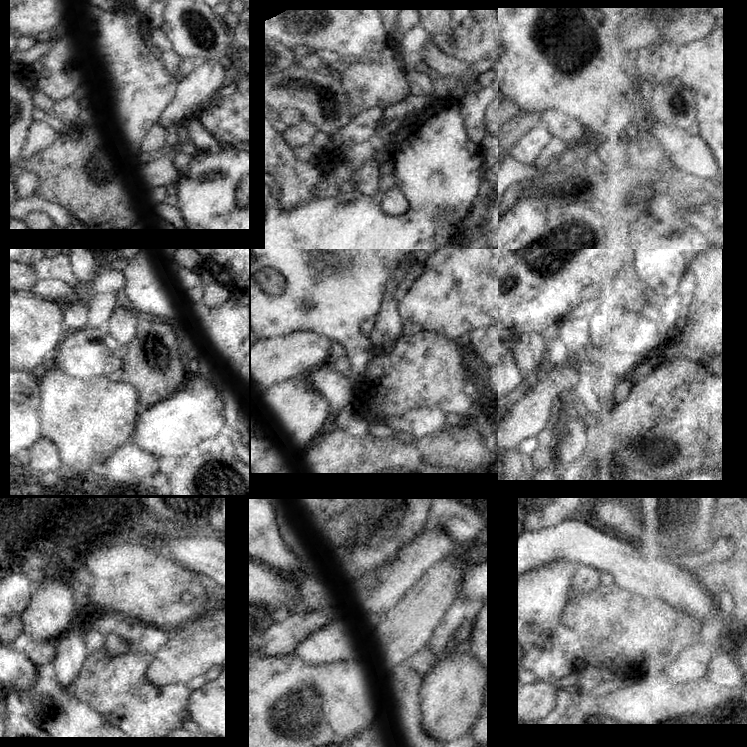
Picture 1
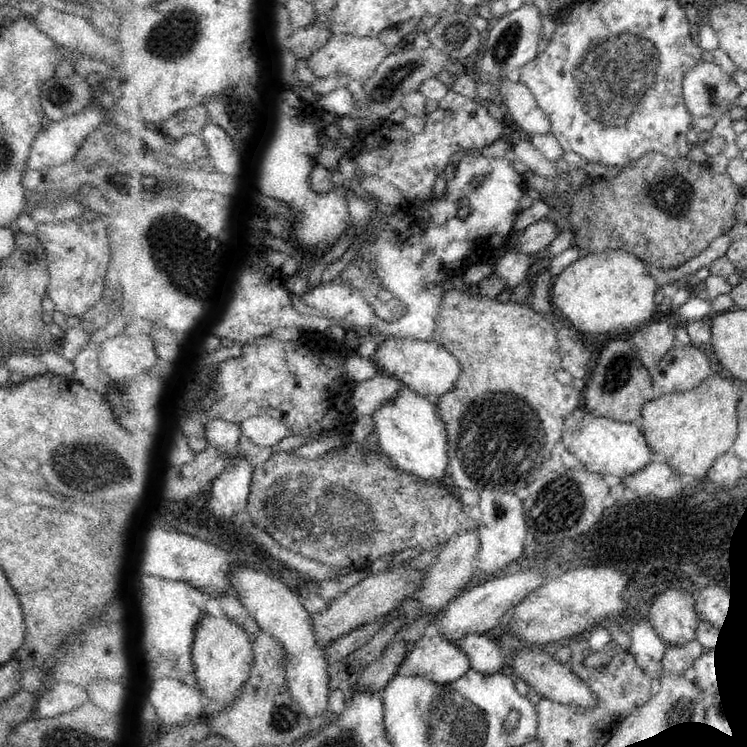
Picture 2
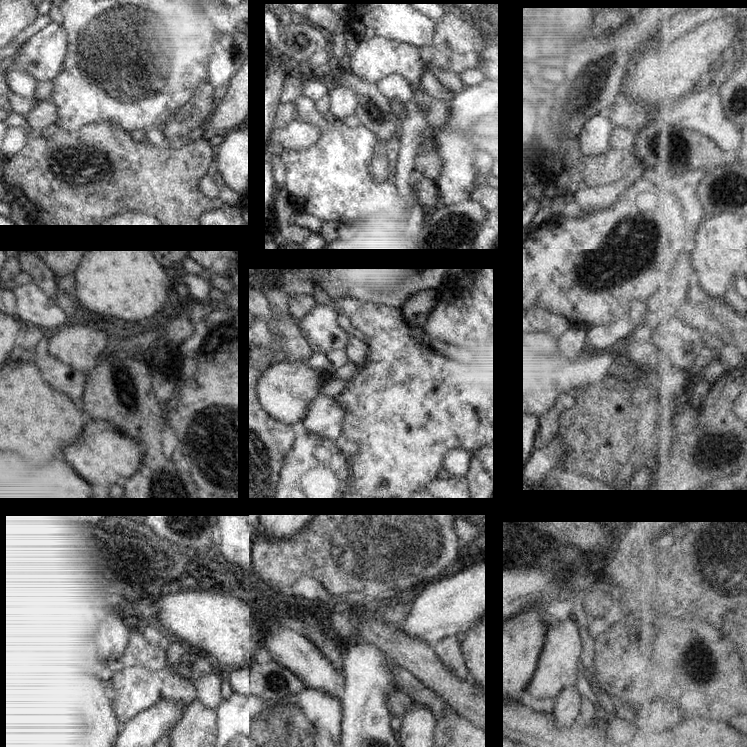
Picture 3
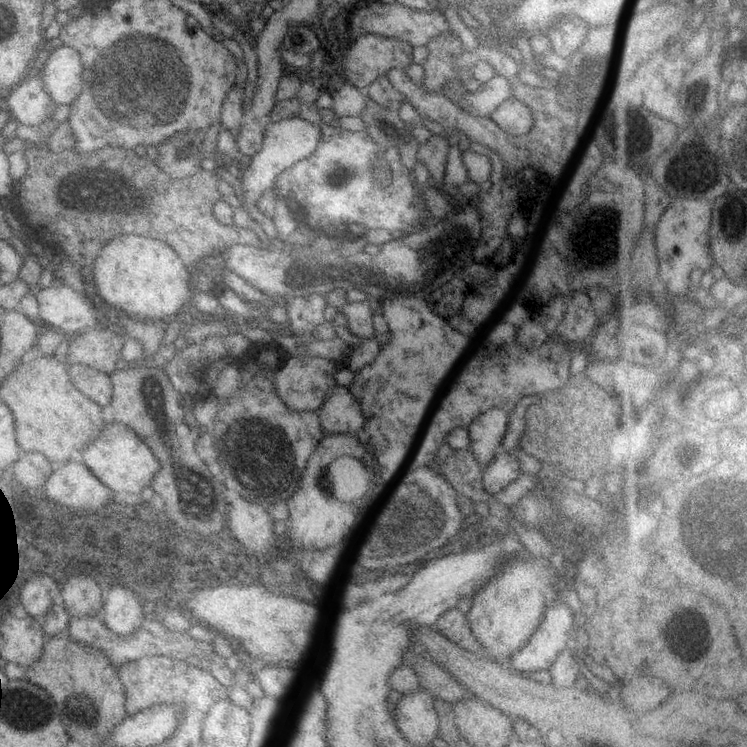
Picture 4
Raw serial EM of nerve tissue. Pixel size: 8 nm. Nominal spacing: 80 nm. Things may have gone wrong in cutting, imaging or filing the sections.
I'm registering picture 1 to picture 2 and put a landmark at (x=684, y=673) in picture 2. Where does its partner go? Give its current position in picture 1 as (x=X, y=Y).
(x=40, y=660)

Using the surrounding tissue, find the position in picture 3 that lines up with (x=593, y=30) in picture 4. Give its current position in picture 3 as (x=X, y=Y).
(x=600, y=29)

